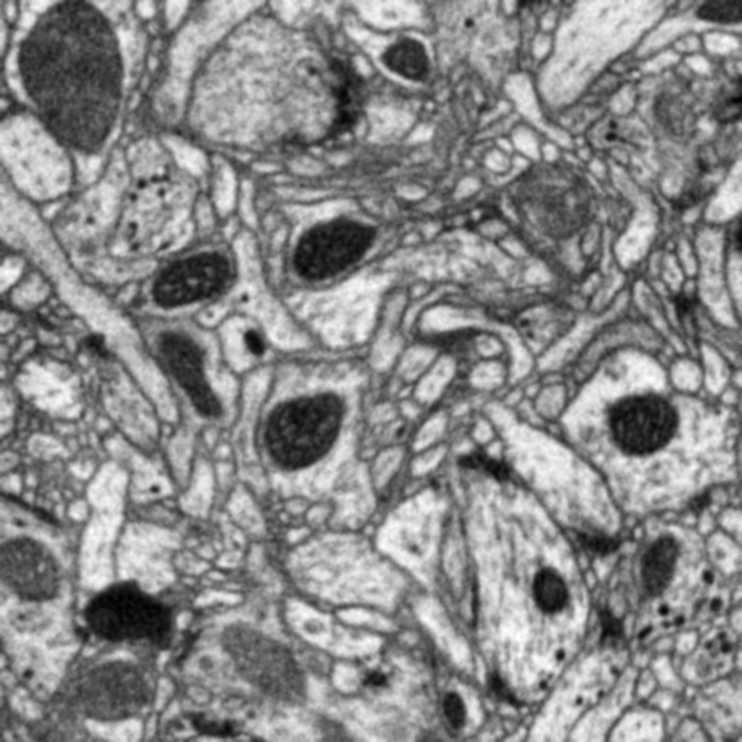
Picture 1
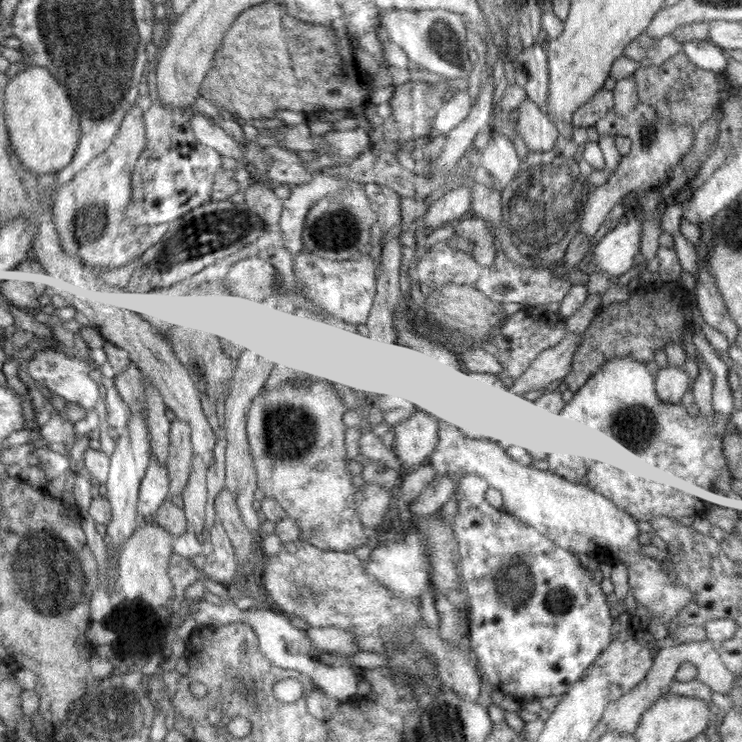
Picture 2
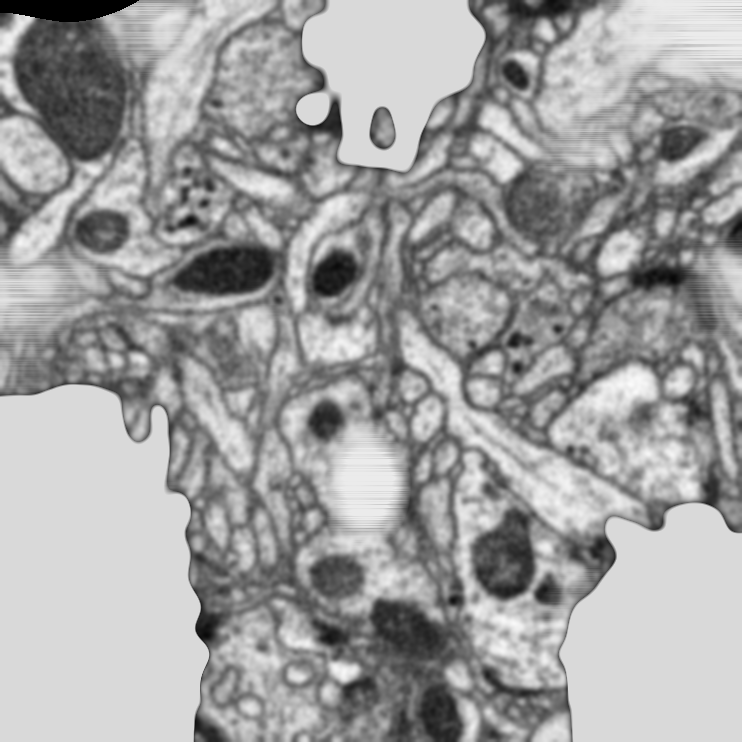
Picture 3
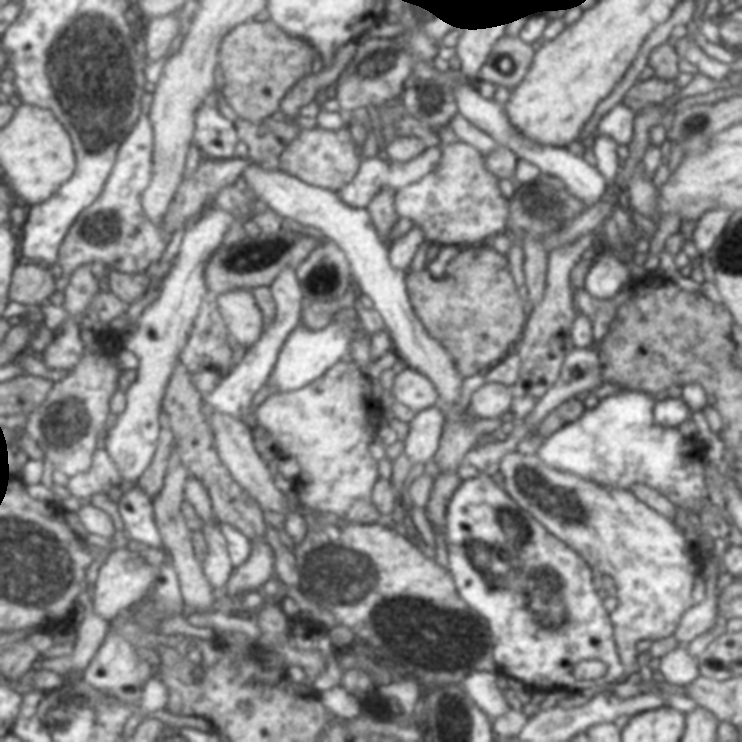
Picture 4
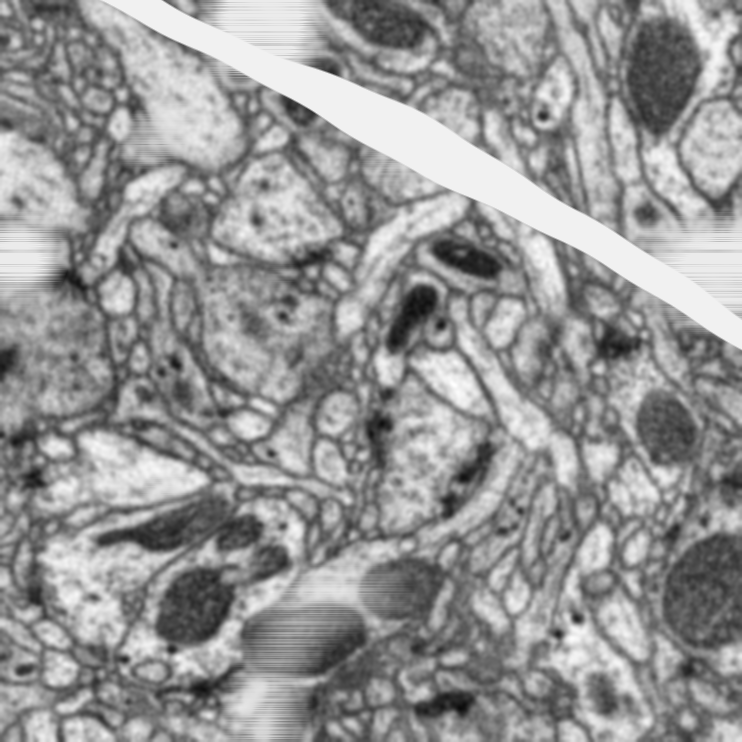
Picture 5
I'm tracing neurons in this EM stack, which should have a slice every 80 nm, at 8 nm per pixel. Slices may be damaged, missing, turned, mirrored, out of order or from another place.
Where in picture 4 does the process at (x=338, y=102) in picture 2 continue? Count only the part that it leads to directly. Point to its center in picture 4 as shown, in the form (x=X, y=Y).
(x=260, y=63)

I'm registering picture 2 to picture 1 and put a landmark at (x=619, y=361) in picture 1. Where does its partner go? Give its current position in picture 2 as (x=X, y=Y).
(x=606, y=365)

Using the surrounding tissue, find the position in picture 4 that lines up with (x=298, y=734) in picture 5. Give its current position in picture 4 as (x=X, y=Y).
(x=440, y=735)

